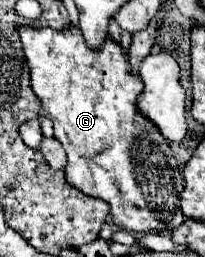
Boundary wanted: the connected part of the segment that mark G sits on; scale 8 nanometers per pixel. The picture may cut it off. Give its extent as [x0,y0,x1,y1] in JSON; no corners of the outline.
[18,25,186,231]

